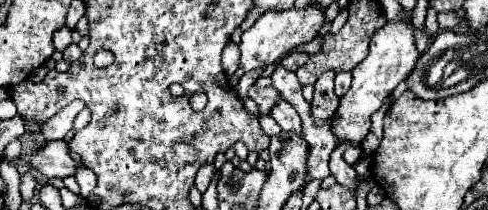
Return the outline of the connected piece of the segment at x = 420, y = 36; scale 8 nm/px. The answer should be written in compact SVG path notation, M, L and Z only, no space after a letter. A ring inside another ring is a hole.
M411 25L411 28L413 28L413 35L415 36L415 44L420 57L427 50L426 49L428 47L427 44L432 41L432 37L430 37L426 33L425 29L420 30L415 28L413 25Z

